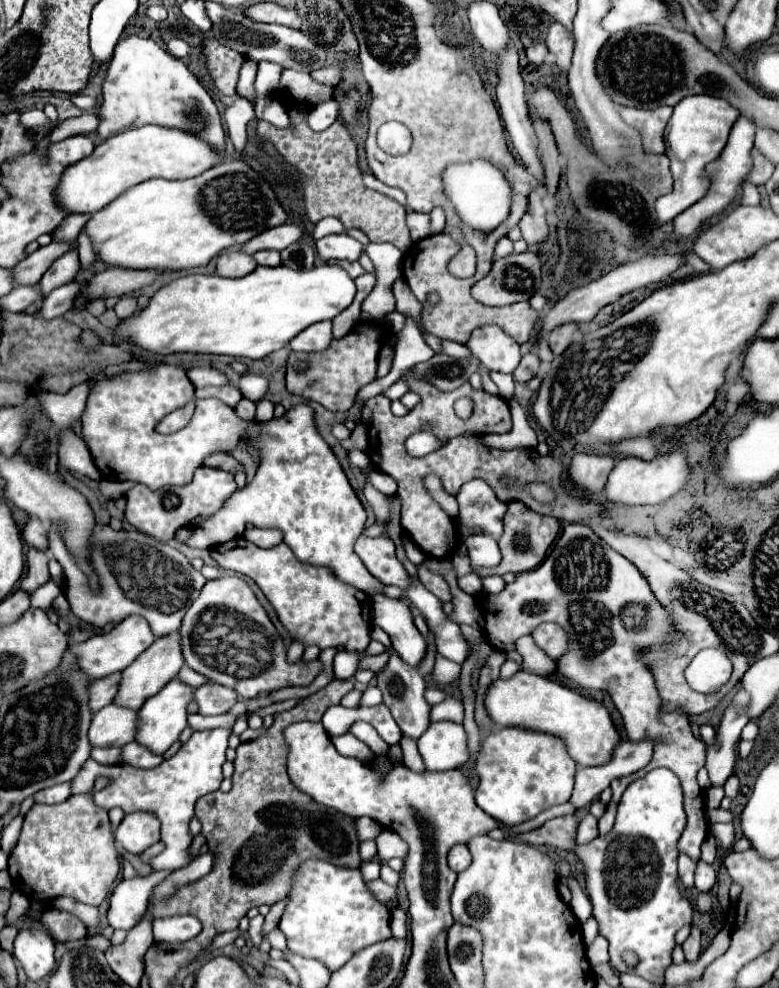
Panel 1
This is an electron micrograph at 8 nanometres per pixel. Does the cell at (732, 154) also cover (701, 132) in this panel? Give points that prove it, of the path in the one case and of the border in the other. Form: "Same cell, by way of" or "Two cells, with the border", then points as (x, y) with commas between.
Two cells, with the border (680, 215), (685, 209), (705, 198), (712, 183), (708, 166), (721, 156), (723, 149), (728, 143), (730, 132), (741, 115)

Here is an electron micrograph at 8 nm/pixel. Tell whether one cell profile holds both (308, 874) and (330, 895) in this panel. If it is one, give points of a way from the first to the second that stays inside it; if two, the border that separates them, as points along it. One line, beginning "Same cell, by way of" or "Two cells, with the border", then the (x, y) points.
Same cell, by way of (321, 884)

